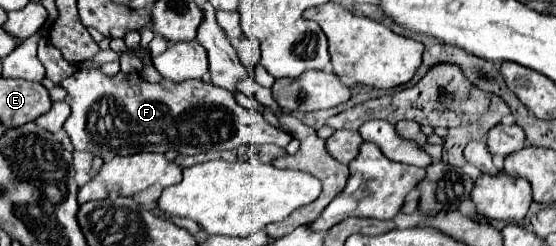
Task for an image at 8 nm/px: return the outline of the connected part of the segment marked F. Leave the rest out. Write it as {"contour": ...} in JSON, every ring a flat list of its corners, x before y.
{"contour":[[77,70,73,76,65,78,61,82,61,86,67,90,67,96,65,96,65,102,71,106,71,116,67,118,67,122,63,124,63,130,69,134,71,142,73,142,73,148,75,150,87,150,103,160,111,160,115,156,129,156,129,154,137,154,137,152,163,152,163,154,201,154,201,152,223,152,223,150,233,150,237,146,243,146,243,144,277,144,281,148,285,148,289,142,291,142,291,136,283,130,277,130,273,128,261,114,241,106,235,96,231,92,227,92,225,88,215,88,213,84,205,84,201,80,189,80,189,82,181,82,181,84,175,84,171,80,161,80,161,82,147,82,143,80,139,74,123,74,119,72,117,76,107,76,103,74,101,70]]}

